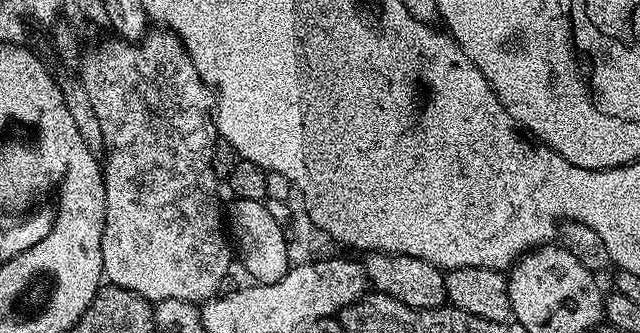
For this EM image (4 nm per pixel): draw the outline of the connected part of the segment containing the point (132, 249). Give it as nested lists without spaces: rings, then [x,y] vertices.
[[[157,26],[146,31],[145,35],[136,42],[120,38],[102,39],[94,43],[89,53],[80,57],[79,79],[87,90],[87,98],[91,98],[91,106],[95,109],[95,118],[99,118],[99,127],[103,130],[103,175],[105,178],[105,225],[103,226],[103,276],[110,284],[125,287],[135,291],[143,299],[150,302],[158,300],[191,300],[204,302],[218,295],[221,283],[229,272],[229,267],[235,264],[235,252],[231,247],[230,237],[223,227],[223,206],[217,197],[217,172],[213,169],[213,140],[215,141],[215,96],[205,85],[195,64],[187,54],[183,42],[176,32],[170,32],[164,27]]]

